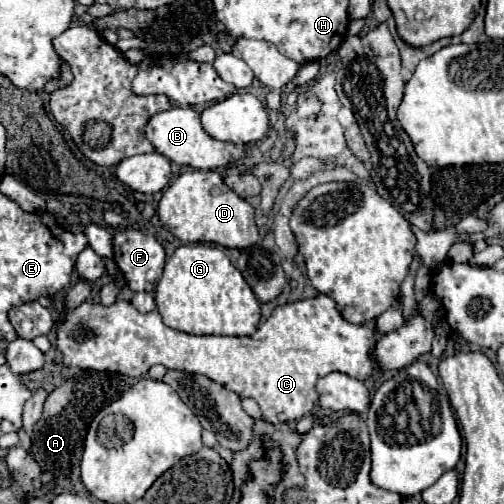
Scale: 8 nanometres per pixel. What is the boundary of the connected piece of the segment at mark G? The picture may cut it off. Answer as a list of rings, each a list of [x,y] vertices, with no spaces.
[[[181,246],[167,260],[163,276],[155,288],[155,304],[169,328],[187,334],[249,336],[257,330],[261,310],[251,286],[231,260],[215,246]]]

